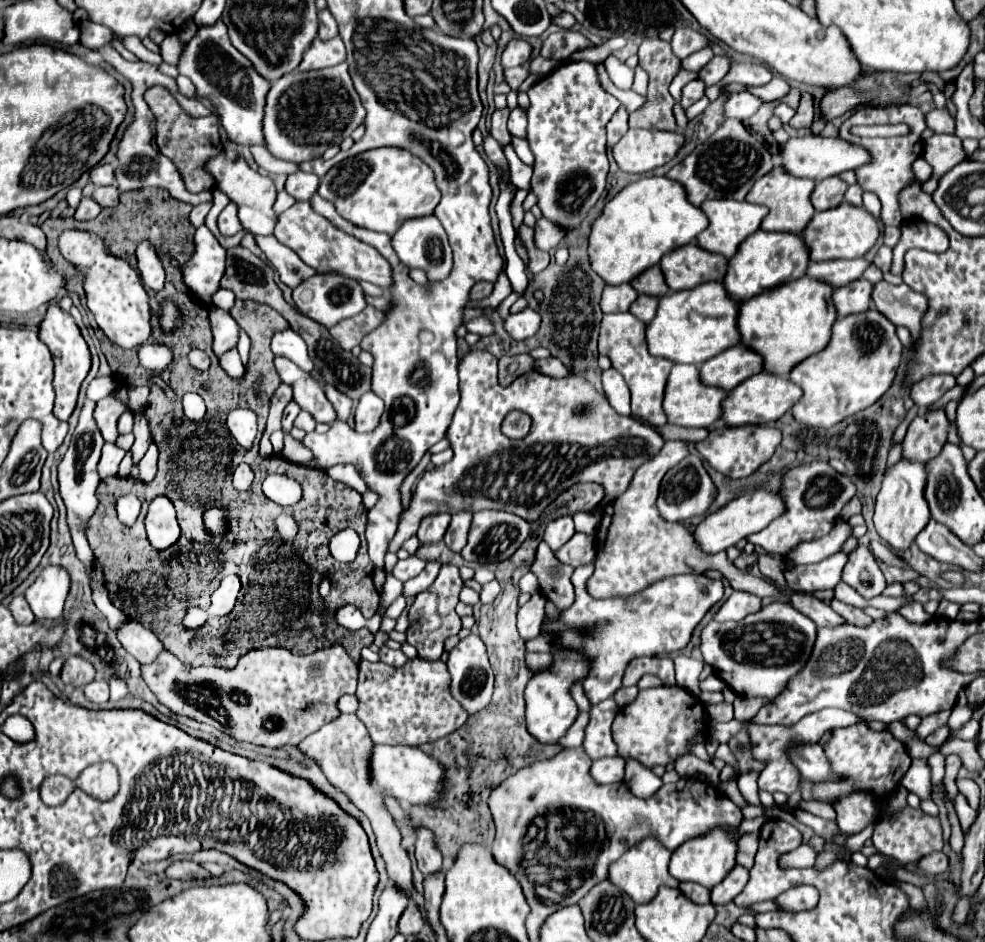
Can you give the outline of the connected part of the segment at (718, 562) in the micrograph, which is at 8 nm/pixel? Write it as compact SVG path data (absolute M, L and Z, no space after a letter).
M664 442L662 450L634 473L634 478L628 486L628 490L612 502L610 516L602 516L600 528L598 528L598 560L596 570L586 582L586 590L592 598L614 598L614 596L628 596L634 592L644 590L646 586L676 574L686 572L706 572L706 570L718 570L722 576L732 584L734 590L750 592L760 598L778 598L784 590L776 588L774 584L766 582L764 578L752 576L748 572L742 572L734 566L732 560L728 560L726 552L722 554L706 554L694 540L694 536L682 526L672 524L660 518L656 510L656 498L659 495L660 480L664 478L666 470L670 470L676 462L686 458L688 446L684 442Z

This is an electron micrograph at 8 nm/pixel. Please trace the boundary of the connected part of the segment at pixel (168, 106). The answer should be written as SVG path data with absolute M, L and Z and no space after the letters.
M152 86L150 90L146 90L144 100L156 118L156 144L158 144L160 152L176 164L186 190L188 192L212 190L214 178L204 170L204 164L222 150L222 142L218 136L218 118L214 114L210 114L206 118L186 116L180 110L174 96L162 86Z

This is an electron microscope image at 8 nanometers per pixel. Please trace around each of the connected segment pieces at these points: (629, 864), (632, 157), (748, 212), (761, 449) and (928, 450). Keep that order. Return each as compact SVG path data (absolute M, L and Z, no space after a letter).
M644 838L642 842L638 842L636 846L632 846L624 856L620 856L608 872L608 878L622 888L636 904L646 904L650 902L660 886L670 886L670 888L678 888L678 880L674 876L670 876L668 872L668 862L670 862L672 852L666 850L662 844L656 842L656 838Z
M628 130L626 136L612 148L612 156L622 172L644 174L670 162L682 144L682 134Z
M706 200L702 206L700 206L708 220L710 220L710 226L696 238L698 246L700 248L706 248L710 252L716 252L716 254L722 254L726 258L732 258L738 250L738 246L750 236L754 234L758 228L760 228L760 222L762 218L768 214L766 206L758 206L758 204L750 204L750 202L738 202L738 200Z
M718 426L718 428L710 430L706 440L696 444L696 450L714 470L722 472L728 478L738 480L738 478L748 478L764 462L768 462L774 454L776 446L780 444L780 440L782 440L782 434L770 426Z
M942 408L918 414L910 422L902 440L902 458L910 462L928 462L930 458L938 456L946 444L948 426L950 424Z

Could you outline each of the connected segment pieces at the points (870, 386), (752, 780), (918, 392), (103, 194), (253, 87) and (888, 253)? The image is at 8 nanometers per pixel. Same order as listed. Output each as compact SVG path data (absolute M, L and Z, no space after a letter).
M874 306L862 314L838 318L830 344L790 372L790 380L804 390L804 396L792 408L794 418L808 426L826 428L872 406L892 386L902 356L904 346L898 340L896 326L874 310Z
M750 770L746 774L740 774L740 778L738 778L738 788L740 788L742 796L748 800L748 804L754 804L754 806L760 806L760 800L758 800L758 776L760 776L760 772Z
M932 374L922 378L912 386L912 400L918 404L920 412L926 412L930 404L934 404L944 392L948 392L956 384L952 374Z
M100 186L100 188L96 188L94 194L92 194L92 198L94 198L100 206L104 206L104 208L116 206L116 204L118 204L118 196L120 196L120 192L118 192L116 186Z
M216 22L214 26L202 26L198 28L198 32L194 34L194 38L190 42L186 42L182 58L178 62L178 72L188 76L192 80L192 84L196 86L196 92L200 98L206 98L212 106L214 112L218 114L224 130L228 132L228 136L234 142L240 144L264 144L264 136L262 136L262 116L264 116L264 100L266 100L266 92L270 90L270 82L266 78L262 78L254 66L248 62L246 56L242 56L228 38L228 30L224 22Z
M882 246L878 250L878 254L874 256L874 264L882 270L882 272L888 272L890 270L890 262L892 262L892 250L888 246Z

